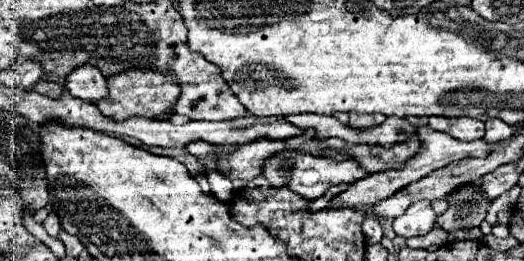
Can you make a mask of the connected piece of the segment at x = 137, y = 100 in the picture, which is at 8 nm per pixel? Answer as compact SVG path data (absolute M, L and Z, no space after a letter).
M133 69L119 75L107 77L109 99L107 105L111 109L111 117L117 121L129 117L149 117L149 119L171 119L175 113L175 103L179 99L177 83L161 71L147 71L147 69Z

